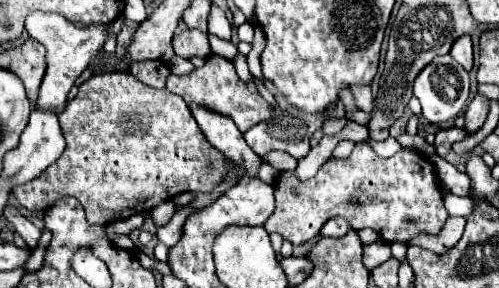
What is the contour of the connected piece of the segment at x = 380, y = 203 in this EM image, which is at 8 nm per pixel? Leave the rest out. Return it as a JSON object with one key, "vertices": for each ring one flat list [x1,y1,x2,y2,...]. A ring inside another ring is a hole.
{"vertices":[[365,140,355,144,349,158,329,158,321,166,321,170,307,182,299,182,293,176,293,172,281,172,275,182,275,202,277,202,277,208,265,222,265,230,279,232,291,244,301,244,315,238,329,218,341,216,353,226,353,230,371,228,387,244,399,242,399,244,411,246,411,240,421,232,437,236,443,230,445,220,449,216,443,206,443,194,441,194,437,170,427,158,423,158,419,152,411,148,403,148,391,158,381,158,373,152,373,148]]}

